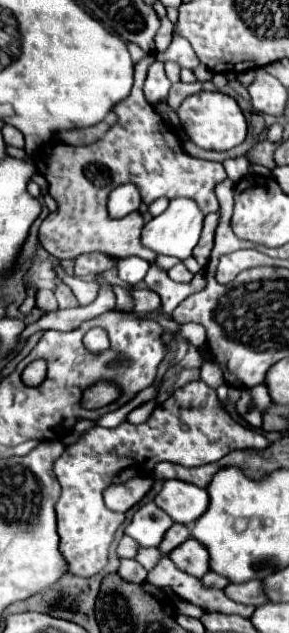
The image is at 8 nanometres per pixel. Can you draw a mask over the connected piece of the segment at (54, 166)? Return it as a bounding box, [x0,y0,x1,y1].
[34,53,226,263]

